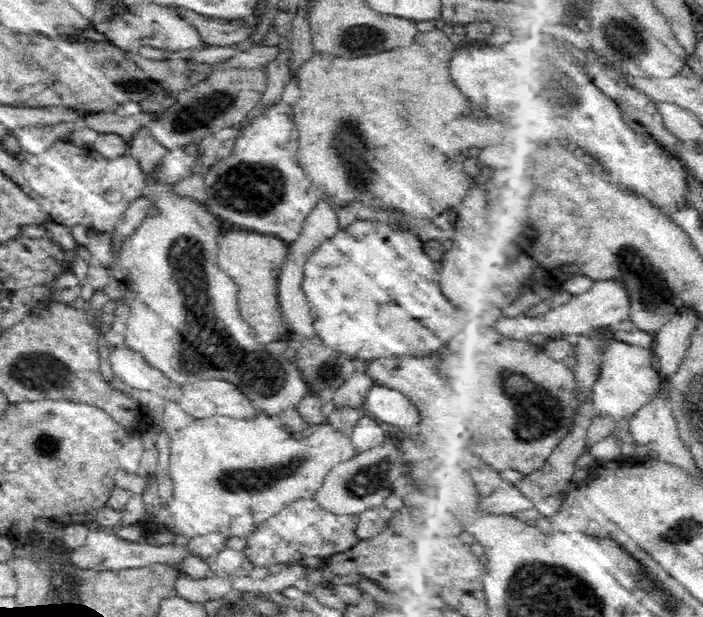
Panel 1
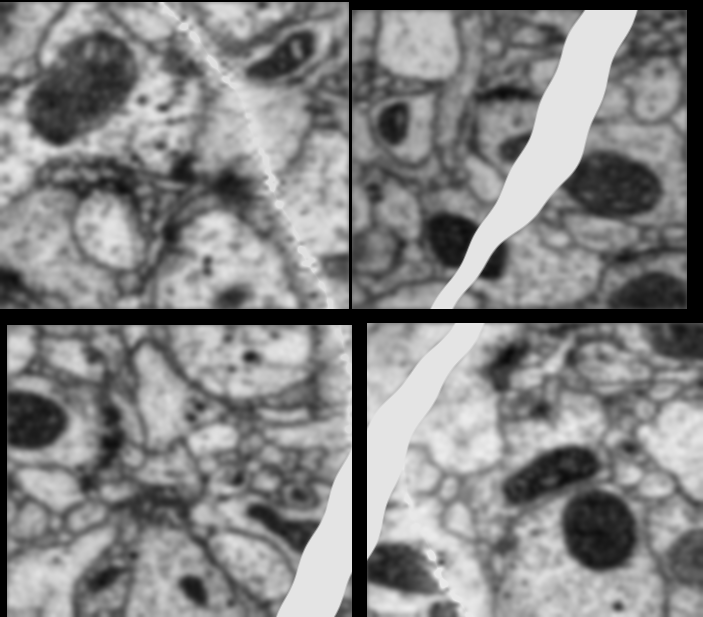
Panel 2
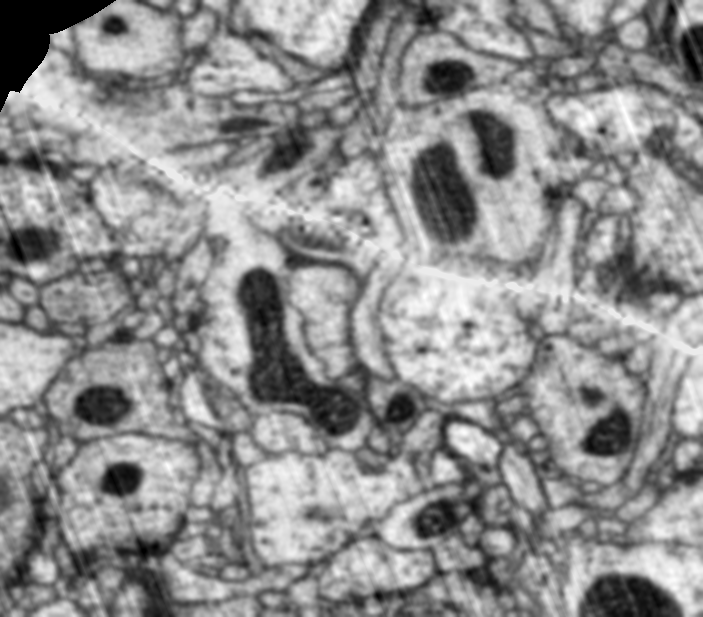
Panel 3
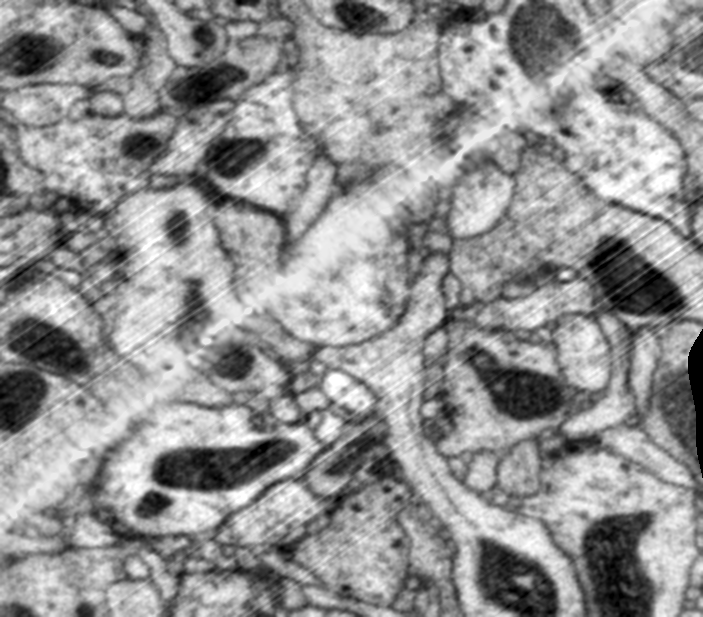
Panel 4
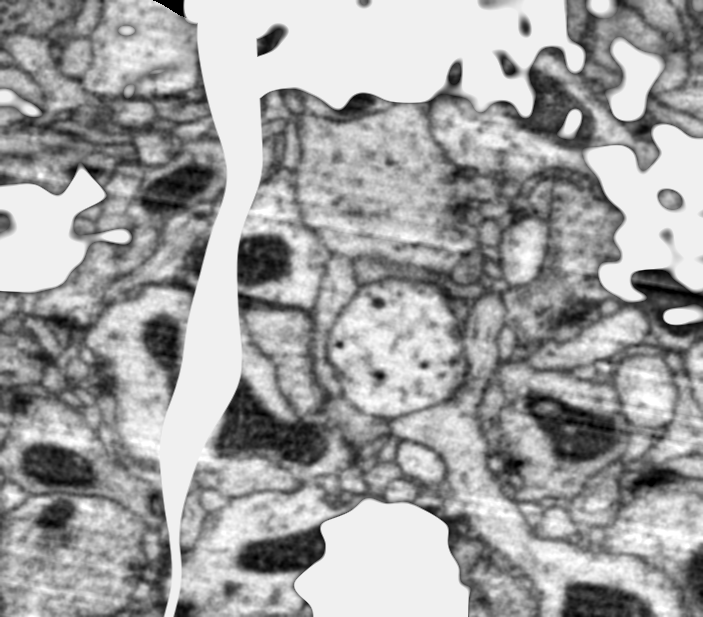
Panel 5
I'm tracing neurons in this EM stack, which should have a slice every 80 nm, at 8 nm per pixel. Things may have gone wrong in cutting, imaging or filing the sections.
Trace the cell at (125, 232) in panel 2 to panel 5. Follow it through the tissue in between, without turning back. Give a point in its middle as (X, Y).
(521, 250)

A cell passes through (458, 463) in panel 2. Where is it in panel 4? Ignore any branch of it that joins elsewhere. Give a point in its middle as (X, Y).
(175, 294)

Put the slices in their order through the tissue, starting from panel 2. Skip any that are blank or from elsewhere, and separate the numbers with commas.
2, 4, 5, 1, 3

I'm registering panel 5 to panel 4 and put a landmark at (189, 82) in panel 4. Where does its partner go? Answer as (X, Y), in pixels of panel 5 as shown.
(160, 186)

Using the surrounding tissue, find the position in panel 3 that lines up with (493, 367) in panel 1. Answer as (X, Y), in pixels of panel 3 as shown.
(570, 377)

